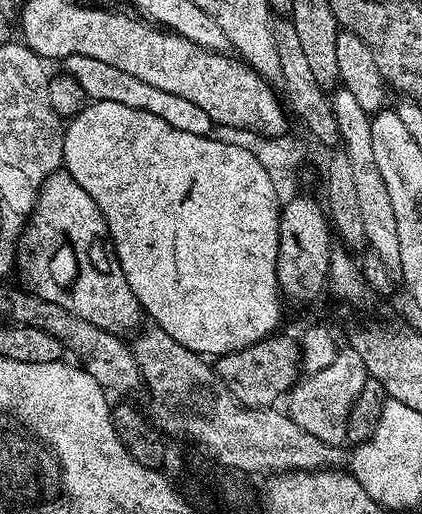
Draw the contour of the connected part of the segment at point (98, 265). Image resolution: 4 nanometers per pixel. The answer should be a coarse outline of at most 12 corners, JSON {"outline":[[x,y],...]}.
{"outline":[[64,170],[16,252],[34,295],[126,338],[143,327],[100,206]]}

